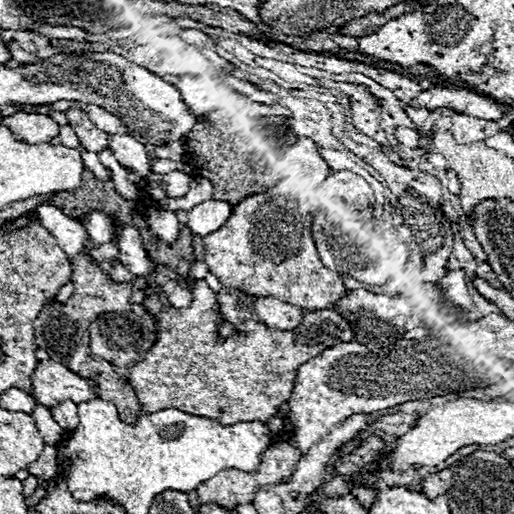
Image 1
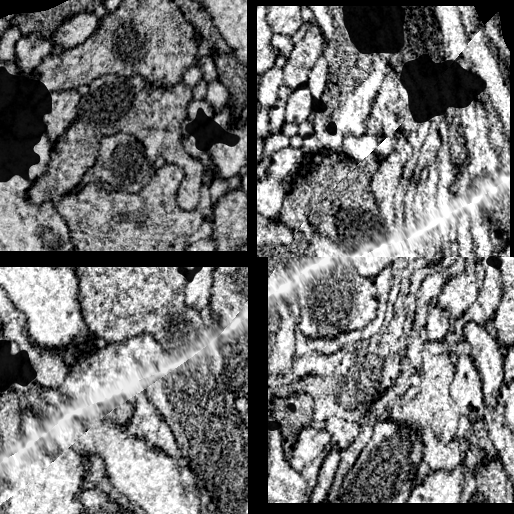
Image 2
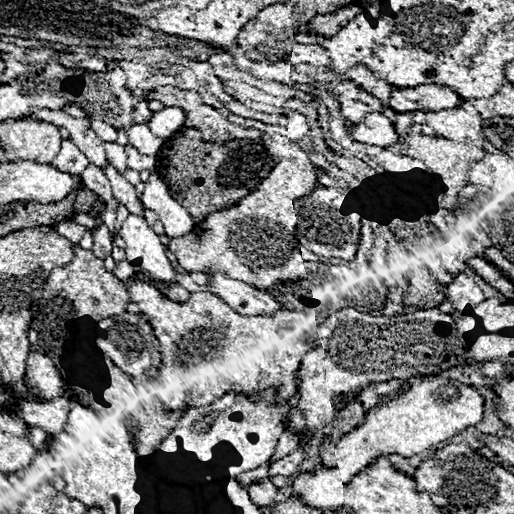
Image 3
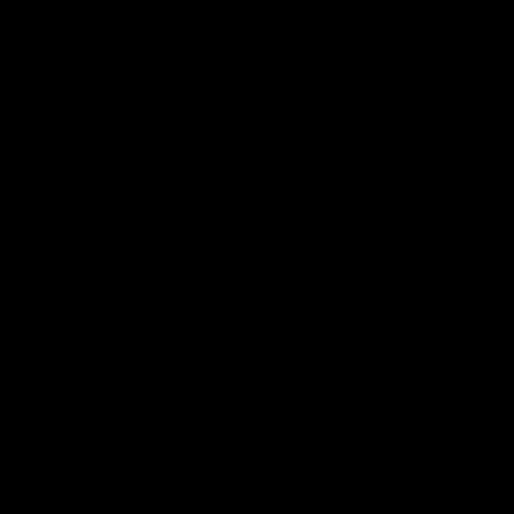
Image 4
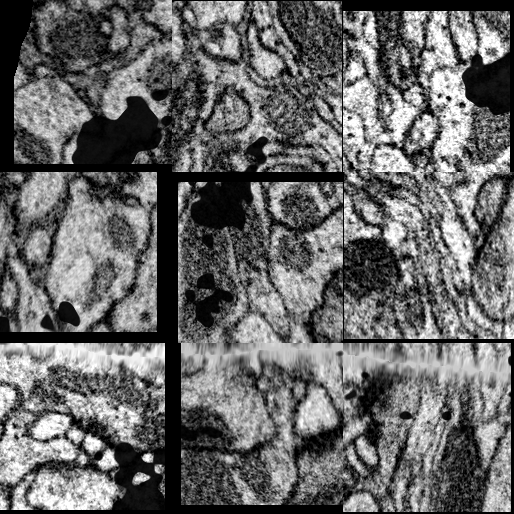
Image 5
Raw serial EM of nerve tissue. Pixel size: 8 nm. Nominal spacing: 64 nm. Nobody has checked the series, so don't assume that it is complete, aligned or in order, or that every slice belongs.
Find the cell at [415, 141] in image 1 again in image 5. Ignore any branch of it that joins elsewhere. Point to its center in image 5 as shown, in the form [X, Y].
[390, 165]

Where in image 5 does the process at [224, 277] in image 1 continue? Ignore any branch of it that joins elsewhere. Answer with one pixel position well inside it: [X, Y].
[299, 260]

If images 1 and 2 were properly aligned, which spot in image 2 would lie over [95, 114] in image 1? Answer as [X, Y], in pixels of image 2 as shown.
[320, 66]

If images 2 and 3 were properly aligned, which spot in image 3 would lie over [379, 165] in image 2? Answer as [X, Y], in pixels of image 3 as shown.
[201, 126]

